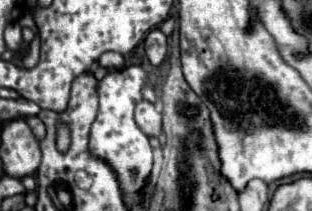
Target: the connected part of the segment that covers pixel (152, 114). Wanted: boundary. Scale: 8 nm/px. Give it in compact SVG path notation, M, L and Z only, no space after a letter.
M141 100L137 104L135 122L141 128L141 132L145 132L145 136L159 136L159 132L161 132L161 114L147 100Z

